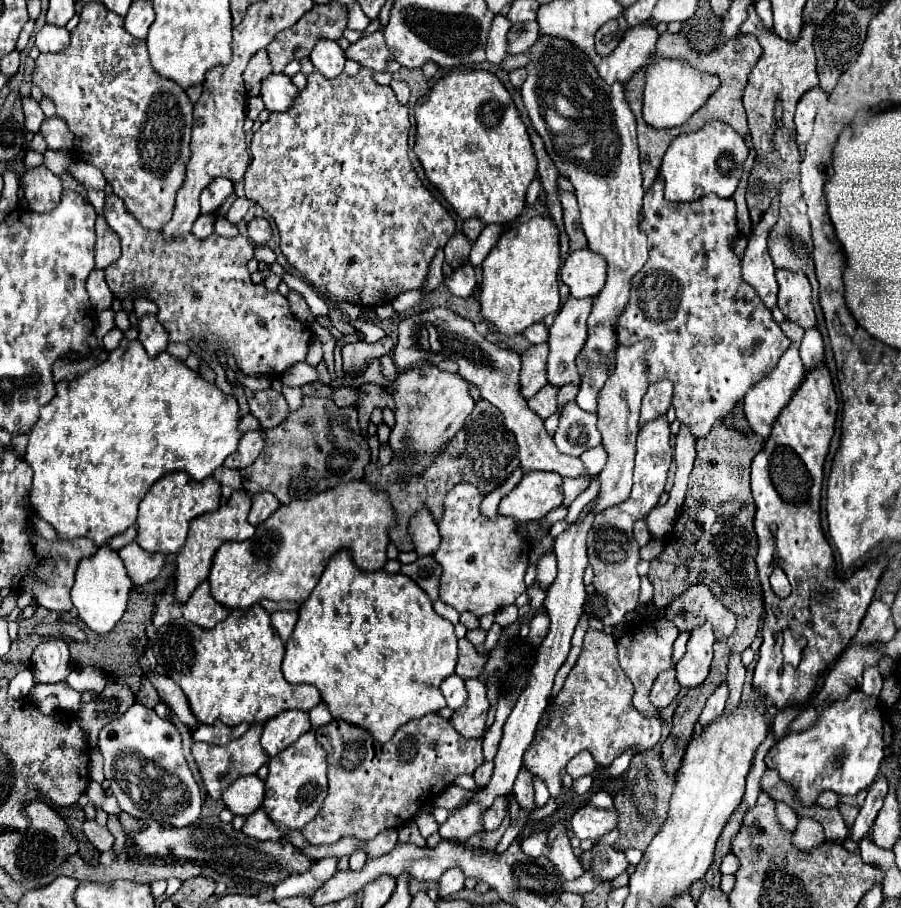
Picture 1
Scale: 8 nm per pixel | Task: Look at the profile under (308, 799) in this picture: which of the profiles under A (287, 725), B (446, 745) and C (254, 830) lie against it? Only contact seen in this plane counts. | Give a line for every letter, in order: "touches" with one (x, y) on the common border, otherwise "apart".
A: touches (291, 743)
B: touches (327, 777)
C: touches (272, 821)

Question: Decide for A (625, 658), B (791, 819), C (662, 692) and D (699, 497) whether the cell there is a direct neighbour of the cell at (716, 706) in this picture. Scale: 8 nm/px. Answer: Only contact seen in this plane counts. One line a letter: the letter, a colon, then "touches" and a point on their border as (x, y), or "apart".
A: apart
B: apart
C: apart
D: touches (708, 698)

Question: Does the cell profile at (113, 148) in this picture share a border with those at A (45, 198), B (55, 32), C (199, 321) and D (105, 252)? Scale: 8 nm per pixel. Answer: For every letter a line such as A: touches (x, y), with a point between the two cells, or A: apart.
A: apart
B: touches (59, 51)
C: touches (132, 215)
D: apart

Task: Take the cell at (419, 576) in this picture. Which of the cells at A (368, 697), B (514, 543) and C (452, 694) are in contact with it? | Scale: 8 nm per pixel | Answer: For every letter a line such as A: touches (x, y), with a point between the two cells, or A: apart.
A: touches (417, 586)
B: touches (440, 576)
C: apart

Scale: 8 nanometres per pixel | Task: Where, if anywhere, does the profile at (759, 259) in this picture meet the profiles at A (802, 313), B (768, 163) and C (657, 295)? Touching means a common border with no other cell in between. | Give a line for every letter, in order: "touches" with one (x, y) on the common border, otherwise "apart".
A: touches (777, 287)
B: touches (772, 227)
C: touches (752, 287)

